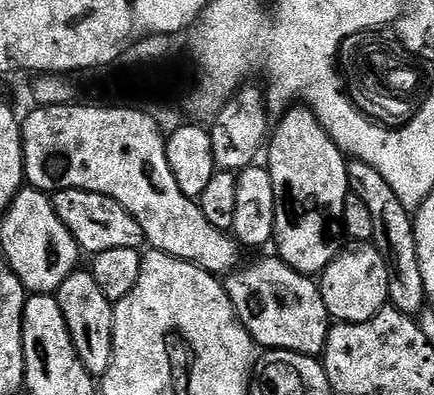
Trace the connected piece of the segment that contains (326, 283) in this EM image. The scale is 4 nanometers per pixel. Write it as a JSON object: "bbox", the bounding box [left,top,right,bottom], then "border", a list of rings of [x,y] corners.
{"bbox":[317,243,389,325],"border":[[[355,243],[352,249],[336,252],[335,257],[322,271],[317,284],[321,291],[321,299],[325,299],[327,316],[332,322],[352,325],[353,323],[365,323],[373,319],[382,309],[388,308],[389,302],[389,267],[382,253],[371,243]]]}

